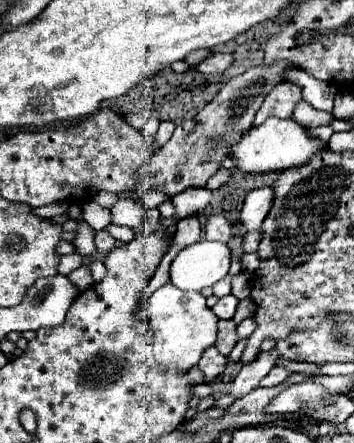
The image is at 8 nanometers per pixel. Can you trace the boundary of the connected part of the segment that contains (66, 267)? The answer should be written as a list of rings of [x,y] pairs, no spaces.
[[[72,253],[72,255],[64,255],[62,259],[60,259],[60,265],[58,265],[58,273],[62,273],[62,275],[70,275],[74,269],[78,269],[80,265],[84,265],[84,255],[80,255],[80,253]]]

